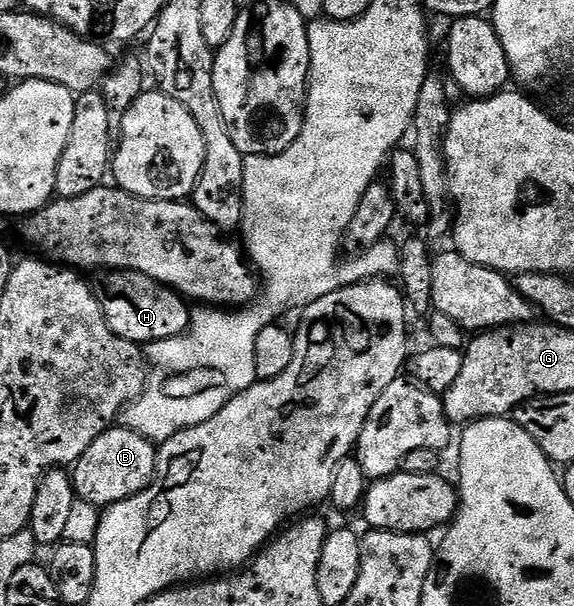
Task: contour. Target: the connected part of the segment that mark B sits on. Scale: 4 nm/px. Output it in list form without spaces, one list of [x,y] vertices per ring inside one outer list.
[[[125,426],[109,428],[72,465],[75,497],[99,510],[119,504],[145,490],[158,475],[158,448],[155,441]]]

